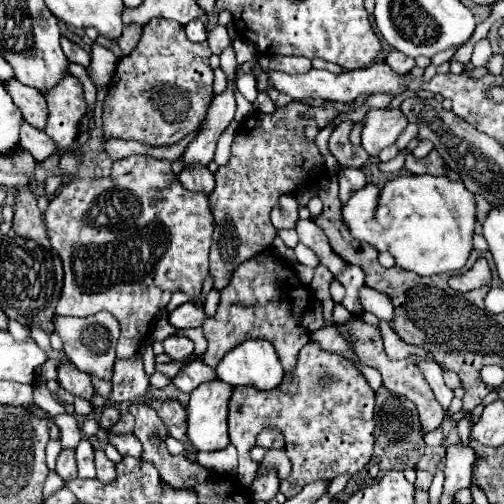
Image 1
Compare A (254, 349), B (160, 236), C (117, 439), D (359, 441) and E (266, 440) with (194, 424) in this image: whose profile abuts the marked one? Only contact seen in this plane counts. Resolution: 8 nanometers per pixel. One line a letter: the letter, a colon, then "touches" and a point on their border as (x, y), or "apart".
A: touches (225, 381)
B: apart
C: apart
D: touches (228, 414)
E: apart

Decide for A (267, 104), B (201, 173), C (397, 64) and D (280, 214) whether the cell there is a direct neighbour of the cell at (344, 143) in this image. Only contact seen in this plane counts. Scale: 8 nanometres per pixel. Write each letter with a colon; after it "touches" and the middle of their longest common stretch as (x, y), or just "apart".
A: apart
B: apart
C: apart
D: apart

